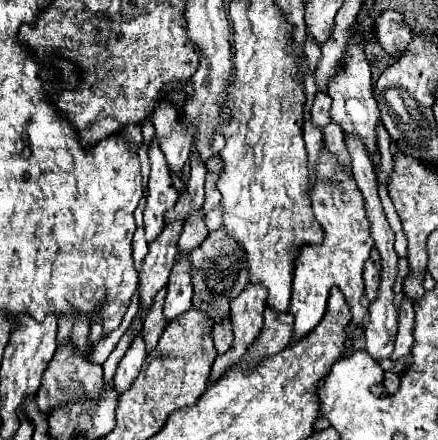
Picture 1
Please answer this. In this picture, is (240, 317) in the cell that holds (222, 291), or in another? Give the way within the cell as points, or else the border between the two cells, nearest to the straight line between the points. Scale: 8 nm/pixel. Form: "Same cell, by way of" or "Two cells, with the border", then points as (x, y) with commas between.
Two cells, with the border (218, 355), (225, 355), (225, 352), (231, 347), (234, 340), (234, 331), (232, 331), (230, 321), (230, 303), (250, 283)

